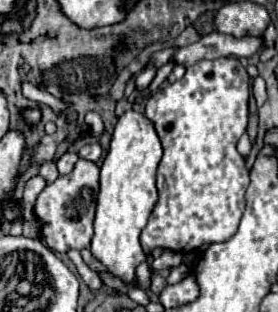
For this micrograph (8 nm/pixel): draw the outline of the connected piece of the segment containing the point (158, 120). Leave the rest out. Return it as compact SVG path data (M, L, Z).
M219 57L213 61L199 61L191 65L183 79L159 89L145 103L143 115L153 123L161 145L163 157L157 169L159 199L153 207L147 227L141 233L141 245L149 255L155 247L189 253L201 245L227 241L235 235L239 219L245 211L245 189L249 185L249 171L235 145L247 129L249 119L249 75L237 57Z

